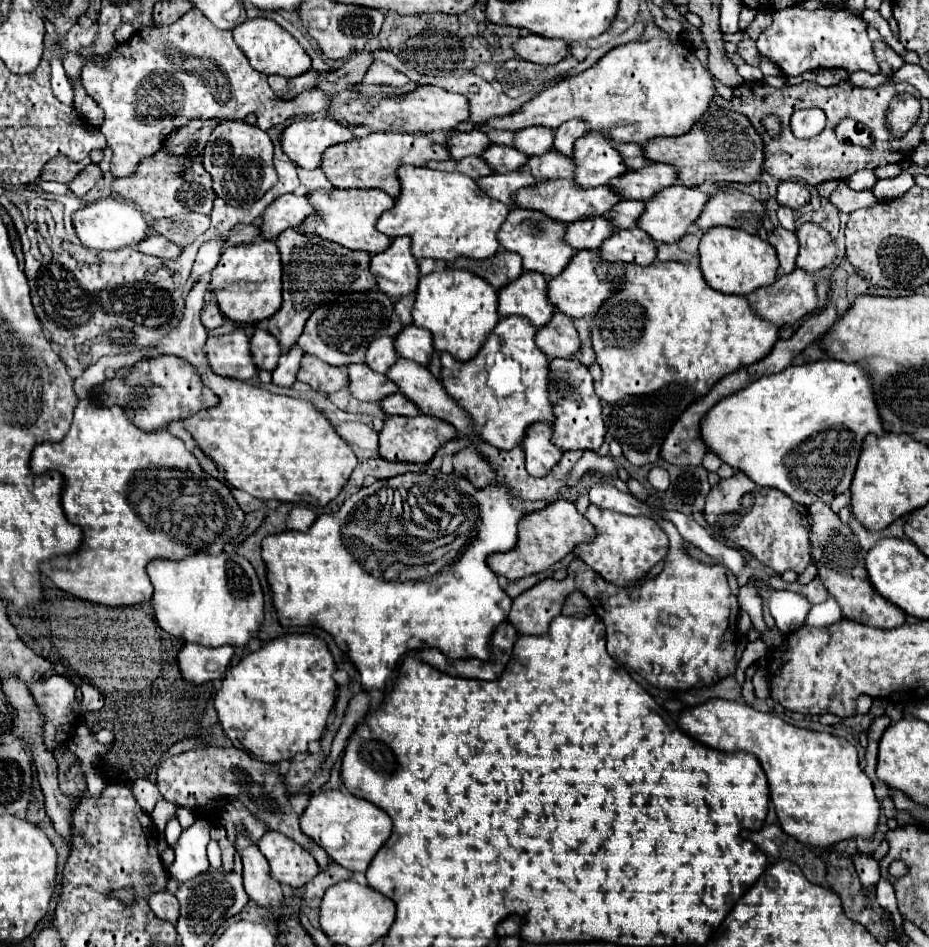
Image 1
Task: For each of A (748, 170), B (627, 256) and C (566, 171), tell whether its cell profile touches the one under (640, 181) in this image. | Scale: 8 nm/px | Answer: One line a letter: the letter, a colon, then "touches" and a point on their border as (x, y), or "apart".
A: touches (668, 164)
B: apart
C: apart

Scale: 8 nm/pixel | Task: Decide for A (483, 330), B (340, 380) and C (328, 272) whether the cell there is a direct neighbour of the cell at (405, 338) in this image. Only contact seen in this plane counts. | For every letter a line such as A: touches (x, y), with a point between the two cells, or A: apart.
A: touches (428, 330)
B: apart
C: apart

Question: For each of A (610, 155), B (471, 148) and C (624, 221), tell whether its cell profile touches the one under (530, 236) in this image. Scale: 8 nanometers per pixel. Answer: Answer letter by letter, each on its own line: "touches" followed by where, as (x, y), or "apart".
A: apart
B: apart
C: apart

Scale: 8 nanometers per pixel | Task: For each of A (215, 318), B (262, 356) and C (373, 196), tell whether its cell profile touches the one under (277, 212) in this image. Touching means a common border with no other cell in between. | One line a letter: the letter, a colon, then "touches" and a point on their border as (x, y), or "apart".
A: apart
B: apart
C: touches (307, 214)

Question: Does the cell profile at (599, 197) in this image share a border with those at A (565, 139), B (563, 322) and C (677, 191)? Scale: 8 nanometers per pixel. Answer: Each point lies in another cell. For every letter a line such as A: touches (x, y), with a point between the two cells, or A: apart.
A: apart
B: apart
C: apart

